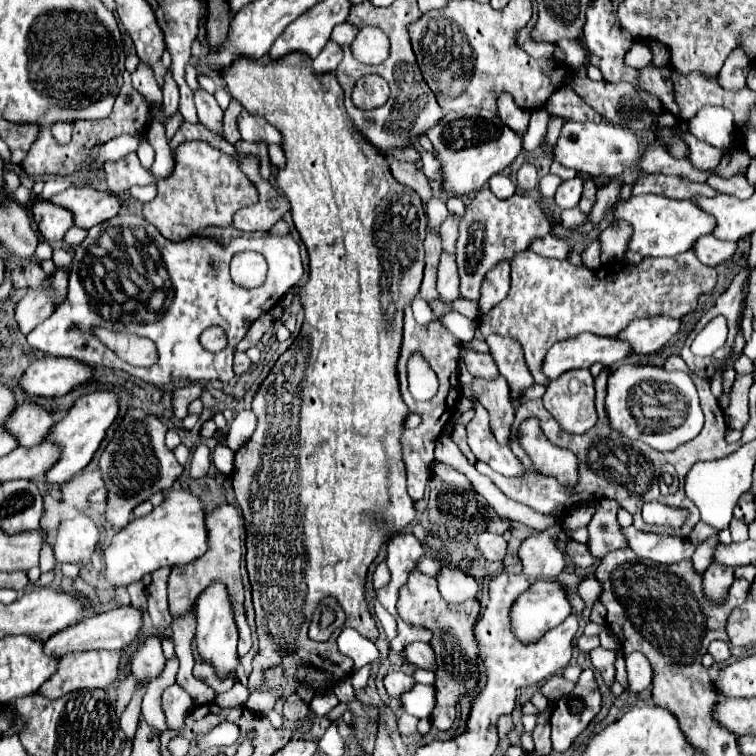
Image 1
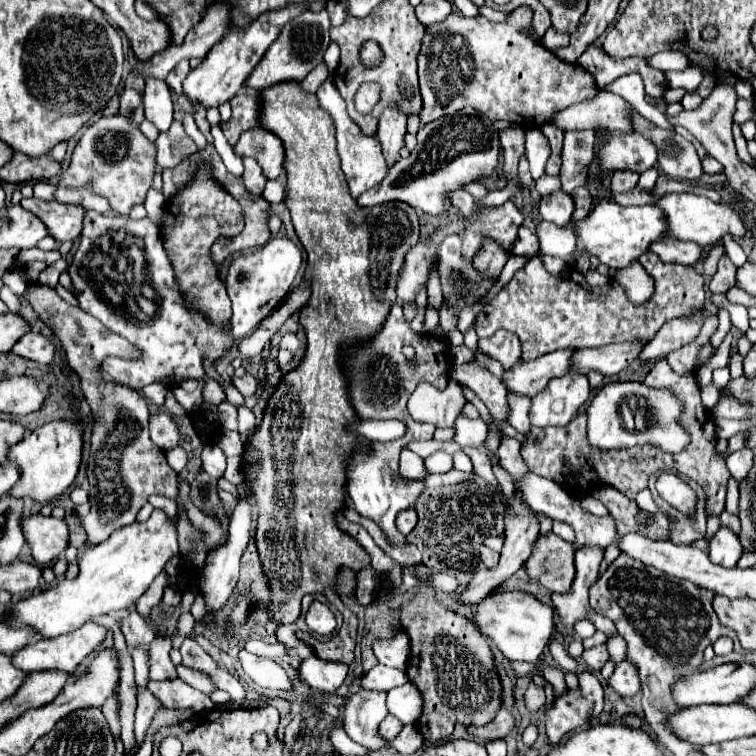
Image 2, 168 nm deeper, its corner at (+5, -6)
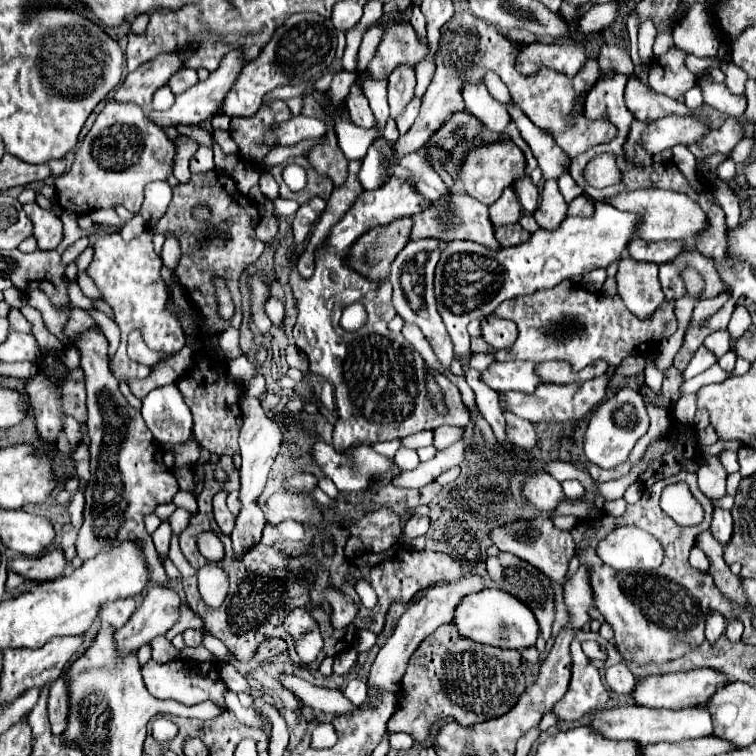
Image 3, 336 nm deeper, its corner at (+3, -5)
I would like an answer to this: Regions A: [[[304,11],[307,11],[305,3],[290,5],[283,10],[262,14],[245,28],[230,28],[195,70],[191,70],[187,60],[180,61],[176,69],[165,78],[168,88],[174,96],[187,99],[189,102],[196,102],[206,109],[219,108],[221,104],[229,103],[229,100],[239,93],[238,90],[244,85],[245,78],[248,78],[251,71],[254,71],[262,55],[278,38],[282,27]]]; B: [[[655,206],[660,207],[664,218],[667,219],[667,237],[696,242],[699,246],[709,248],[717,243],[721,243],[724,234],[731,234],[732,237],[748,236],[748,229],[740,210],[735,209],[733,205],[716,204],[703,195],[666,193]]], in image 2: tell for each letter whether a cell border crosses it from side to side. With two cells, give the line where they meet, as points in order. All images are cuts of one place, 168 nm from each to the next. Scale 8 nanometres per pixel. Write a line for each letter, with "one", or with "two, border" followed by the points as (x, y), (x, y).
A: two, border (190, 68), (182, 83), (184, 97)
B: one

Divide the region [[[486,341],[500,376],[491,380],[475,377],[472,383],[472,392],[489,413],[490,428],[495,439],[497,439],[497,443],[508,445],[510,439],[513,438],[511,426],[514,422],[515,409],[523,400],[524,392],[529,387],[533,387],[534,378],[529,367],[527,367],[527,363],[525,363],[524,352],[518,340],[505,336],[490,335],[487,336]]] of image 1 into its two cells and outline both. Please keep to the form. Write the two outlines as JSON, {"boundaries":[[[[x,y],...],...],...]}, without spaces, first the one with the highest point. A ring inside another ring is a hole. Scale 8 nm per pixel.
{"boundaries":[[[[490,335],[486,338],[491,356],[500,375],[505,377],[514,407],[523,400],[524,392],[533,387],[534,378],[525,363],[524,352],[518,340],[505,336]]],[[[502,375],[497,379],[474,378],[472,392],[489,413],[490,428],[497,443],[508,445],[512,435],[515,409],[511,402],[510,389],[507,380]]]]}

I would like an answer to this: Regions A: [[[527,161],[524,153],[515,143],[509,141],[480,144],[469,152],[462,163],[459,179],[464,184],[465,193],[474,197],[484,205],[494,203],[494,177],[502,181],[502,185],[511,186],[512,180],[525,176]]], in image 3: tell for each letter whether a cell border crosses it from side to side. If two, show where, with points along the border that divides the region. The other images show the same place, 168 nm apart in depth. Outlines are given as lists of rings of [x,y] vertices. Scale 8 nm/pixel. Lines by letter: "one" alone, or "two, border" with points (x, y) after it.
A: one

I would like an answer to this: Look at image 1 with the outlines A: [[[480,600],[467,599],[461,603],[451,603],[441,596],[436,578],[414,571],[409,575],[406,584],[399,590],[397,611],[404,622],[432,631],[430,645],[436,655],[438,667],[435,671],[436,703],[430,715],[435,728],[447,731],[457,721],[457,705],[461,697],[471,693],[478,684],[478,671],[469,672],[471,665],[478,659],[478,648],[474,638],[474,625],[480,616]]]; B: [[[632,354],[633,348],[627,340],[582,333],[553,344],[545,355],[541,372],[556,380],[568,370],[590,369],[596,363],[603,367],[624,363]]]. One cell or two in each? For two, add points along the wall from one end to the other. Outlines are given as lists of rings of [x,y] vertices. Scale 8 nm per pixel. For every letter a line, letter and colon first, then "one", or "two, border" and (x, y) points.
A: one
B: one

